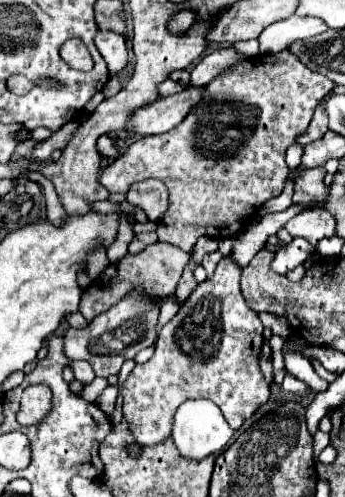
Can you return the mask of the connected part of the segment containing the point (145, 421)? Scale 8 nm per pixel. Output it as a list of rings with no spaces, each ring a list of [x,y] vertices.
[[[222,259],[216,267],[212,279],[200,283],[196,291],[188,297],[188,301],[180,307],[176,317],[162,327],[156,341],[154,357],[144,363],[136,365],[134,371],[122,385],[122,417],[130,427],[134,439],[144,445],[158,445],[164,443],[172,435],[172,419],[176,409],[188,399],[210,399],[214,401],[228,425],[232,429],[240,429],[240,425],[252,417],[260,403],[266,403],[270,397],[270,387],[264,383],[262,373],[258,369],[260,347],[264,341],[264,327],[258,319],[258,313],[252,311],[242,293],[240,293],[240,267],[234,265],[230,259]]]

